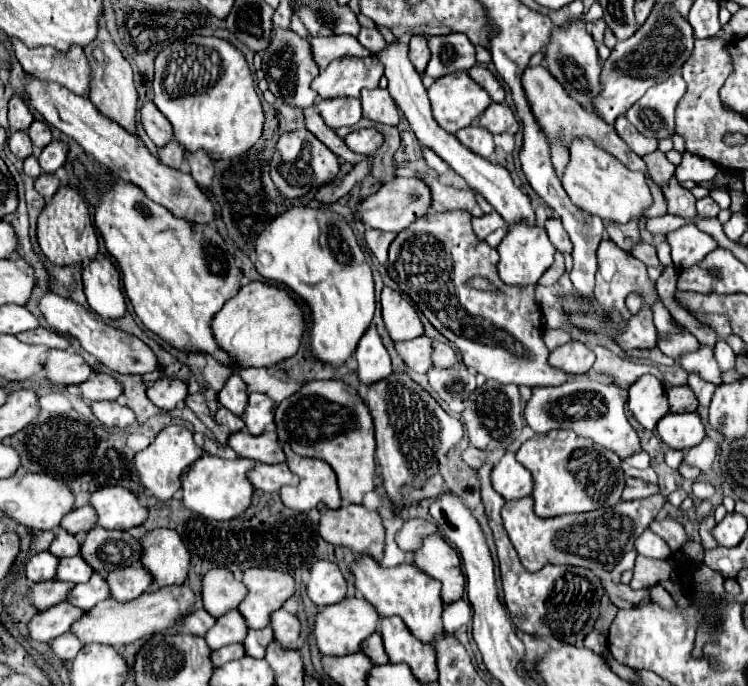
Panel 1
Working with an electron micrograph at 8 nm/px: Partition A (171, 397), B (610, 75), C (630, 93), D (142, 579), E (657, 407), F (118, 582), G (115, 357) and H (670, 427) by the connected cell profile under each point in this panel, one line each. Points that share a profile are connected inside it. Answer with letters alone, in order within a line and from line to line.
A
B C
D F
E
G
H

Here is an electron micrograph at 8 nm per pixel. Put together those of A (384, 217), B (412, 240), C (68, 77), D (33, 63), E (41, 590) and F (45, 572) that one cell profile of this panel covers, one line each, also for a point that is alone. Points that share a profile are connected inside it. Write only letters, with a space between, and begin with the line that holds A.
A
B
C D
E
F

